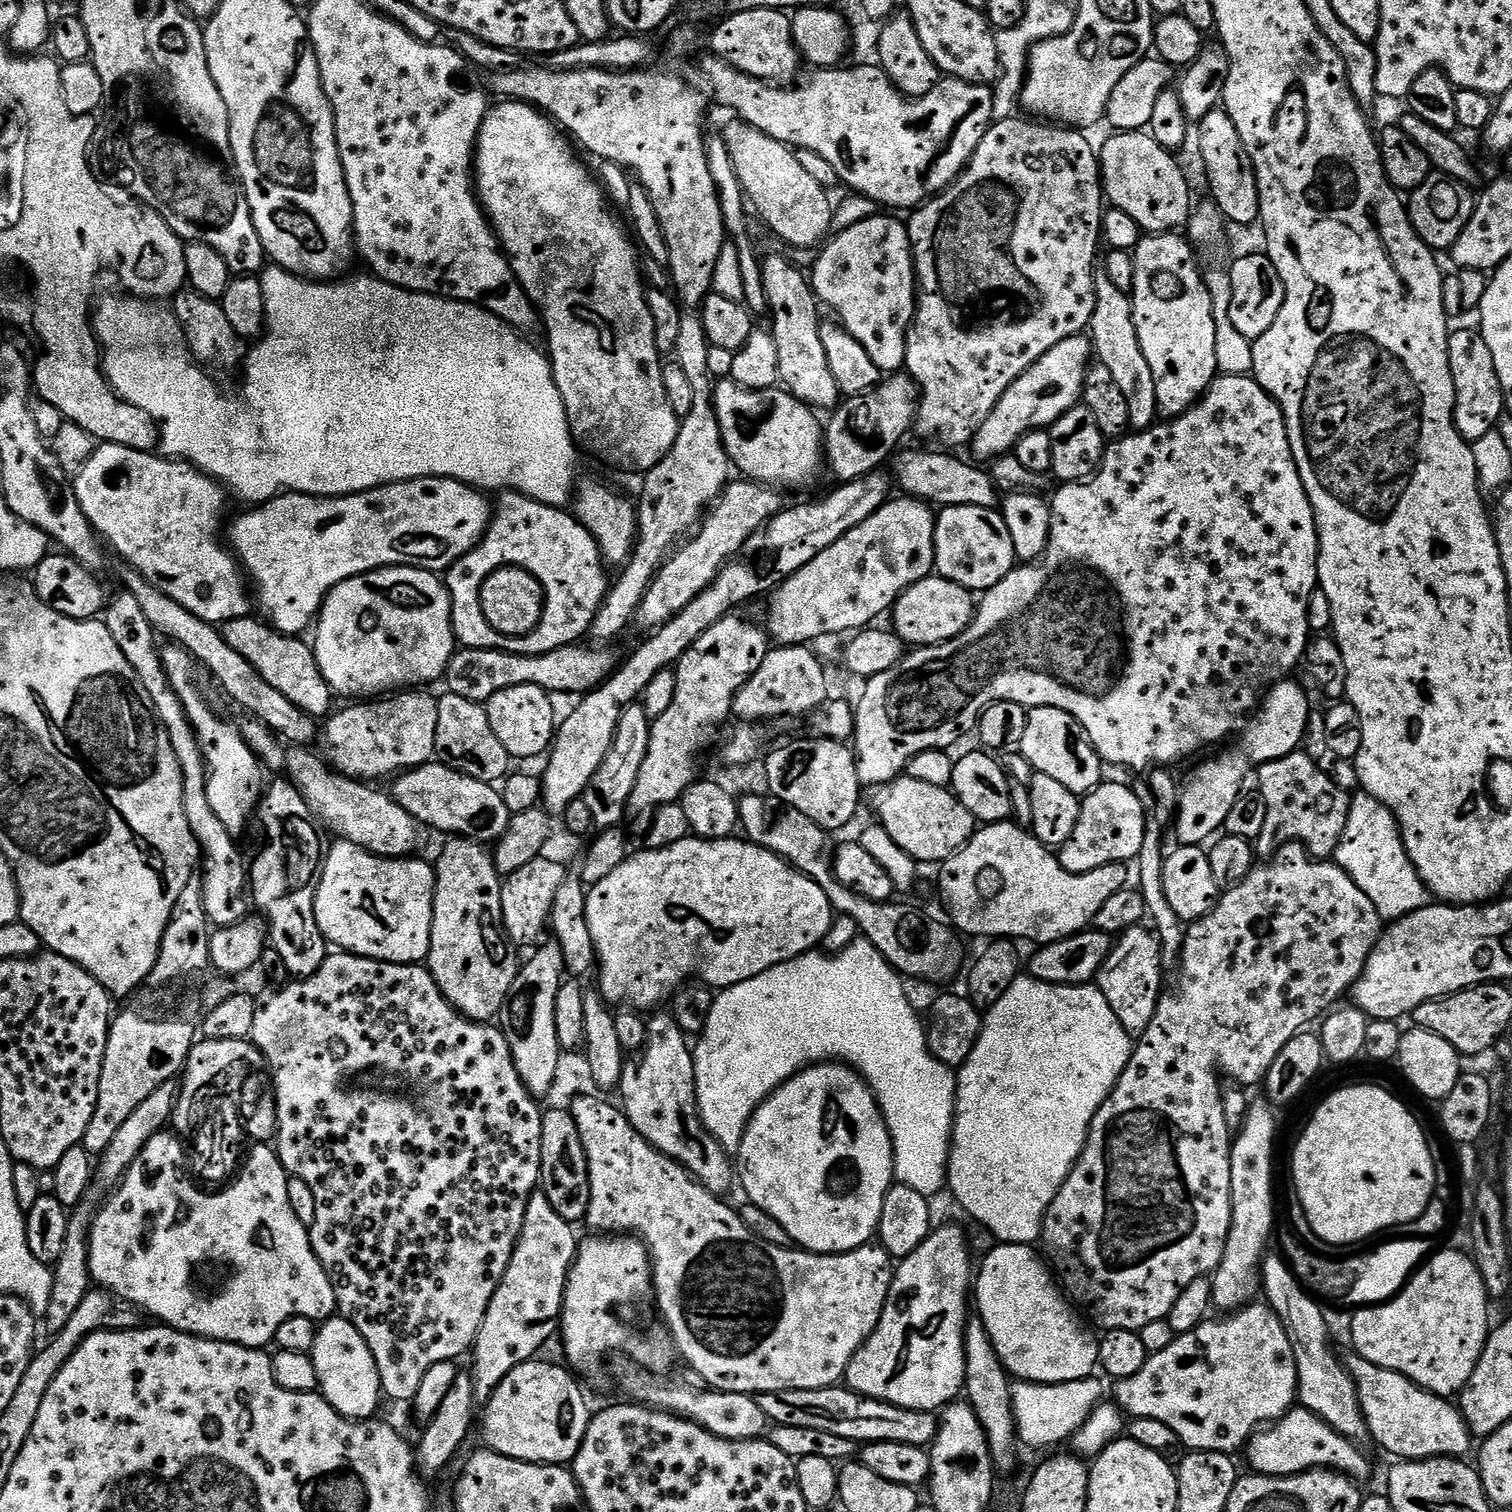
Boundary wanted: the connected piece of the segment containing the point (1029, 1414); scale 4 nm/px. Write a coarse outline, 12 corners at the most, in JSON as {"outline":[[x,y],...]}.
{"outline":[[1096,1378],[1012,1385],[1019,1443],[1071,1439],[1105,1399]]}

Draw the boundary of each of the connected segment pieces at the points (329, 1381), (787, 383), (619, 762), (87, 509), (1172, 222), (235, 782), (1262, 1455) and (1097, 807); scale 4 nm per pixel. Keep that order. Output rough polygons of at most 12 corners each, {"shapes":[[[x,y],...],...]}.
{"shapes":[[[348,1320],[317,1327],[321,1396],[348,1420],[382,1401],[370,1346]],[[764,256],[779,383],[813,409],[842,393],[809,277]],[[643,703],[622,710],[582,797],[597,829],[625,823],[650,746]],[[101,443],[80,509],[202,622],[249,615],[226,492],[192,464]],[[1144,130],[1098,148],[1107,203],[1148,234],[1194,211],[1175,155]],[[162,652],[208,766],[206,799],[230,830],[253,819],[266,775],[244,733],[188,677],[192,655]],[[1293,1406],[1246,1445],[1251,1471],[1371,1474],[1353,1441]],[[1128,784],[1081,799],[1061,866],[1093,872],[1135,861],[1146,820]]]}

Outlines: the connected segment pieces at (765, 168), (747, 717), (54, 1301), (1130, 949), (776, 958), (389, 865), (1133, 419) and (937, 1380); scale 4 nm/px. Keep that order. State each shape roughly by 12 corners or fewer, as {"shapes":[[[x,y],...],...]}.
{"shapes":[[[749,124],[722,135],[747,203],[778,239],[815,249],[829,189]],[[773,647],[732,702],[744,722],[784,720],[829,699],[824,664]],[[177,1085],[158,1086],[118,1129],[71,1209],[52,1268],[46,1319],[53,1333],[90,1291],[88,1235],[104,1188],[169,1127]],[[1144,926],[1119,933],[1095,978],[1128,1035],[1154,1022],[1166,961]],[[747,838],[633,851],[587,889],[632,1010],[819,949],[826,890]],[[327,849],[324,939],[391,964],[427,961],[435,867]],[[1096,274],[1095,359],[1130,409],[1130,429],[1157,423],[1154,374],[1134,330],[1131,295]],[[937,1227],[895,1265],[847,1387],[935,1413],[964,1392],[974,1260]]]}

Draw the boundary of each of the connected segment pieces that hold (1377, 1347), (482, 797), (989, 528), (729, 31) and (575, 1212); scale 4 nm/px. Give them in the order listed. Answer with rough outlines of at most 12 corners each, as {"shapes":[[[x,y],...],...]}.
{"shapes":[[[1467,1251],[1438,1252],[1352,1344],[1435,1396],[1463,1392],[1490,1297]],[[439,762],[401,771],[391,795],[425,829],[499,842],[499,787]],[[996,508],[937,515],[935,575],[983,594],[1018,564]],[[769,8],[721,19],[711,51],[765,82],[802,65],[792,21]],[[567,1107],[543,1118],[539,1187],[568,1224],[587,1217],[590,1174]]]}

